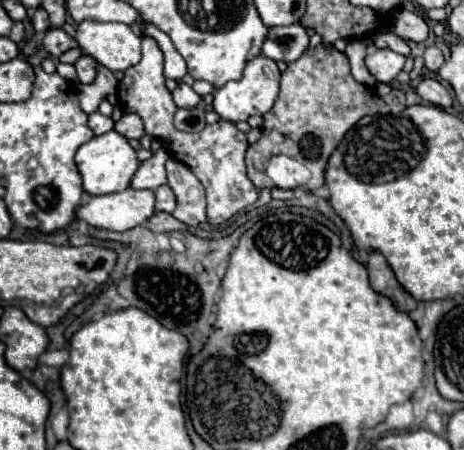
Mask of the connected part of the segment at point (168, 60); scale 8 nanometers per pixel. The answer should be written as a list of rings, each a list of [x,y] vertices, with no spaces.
[[[143,20],[143,24],[141,24],[141,28],[143,28],[143,36],[153,38],[163,52],[164,76],[173,78],[173,80],[181,80],[181,78],[187,74],[187,64],[185,64],[185,60],[181,58],[181,54],[177,52],[169,36],[159,30],[159,28],[155,28],[153,24],[145,22],[145,20]]]

